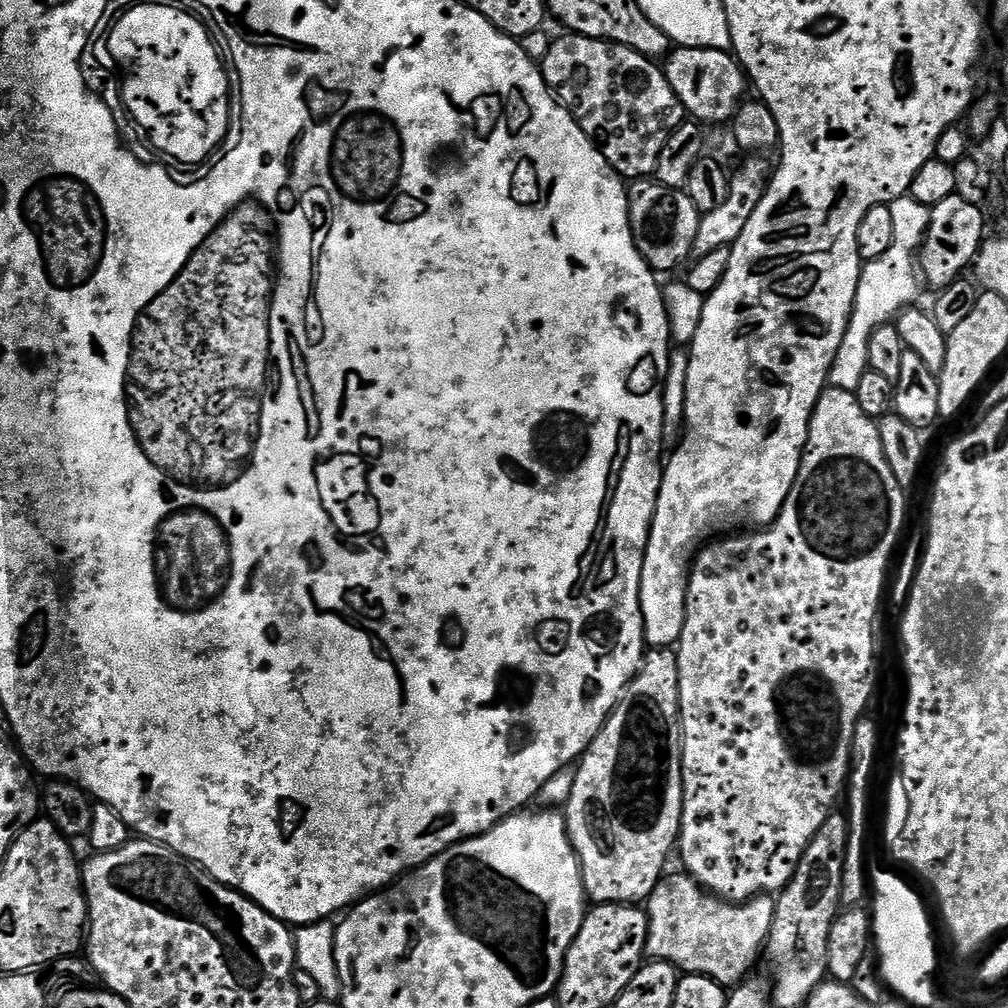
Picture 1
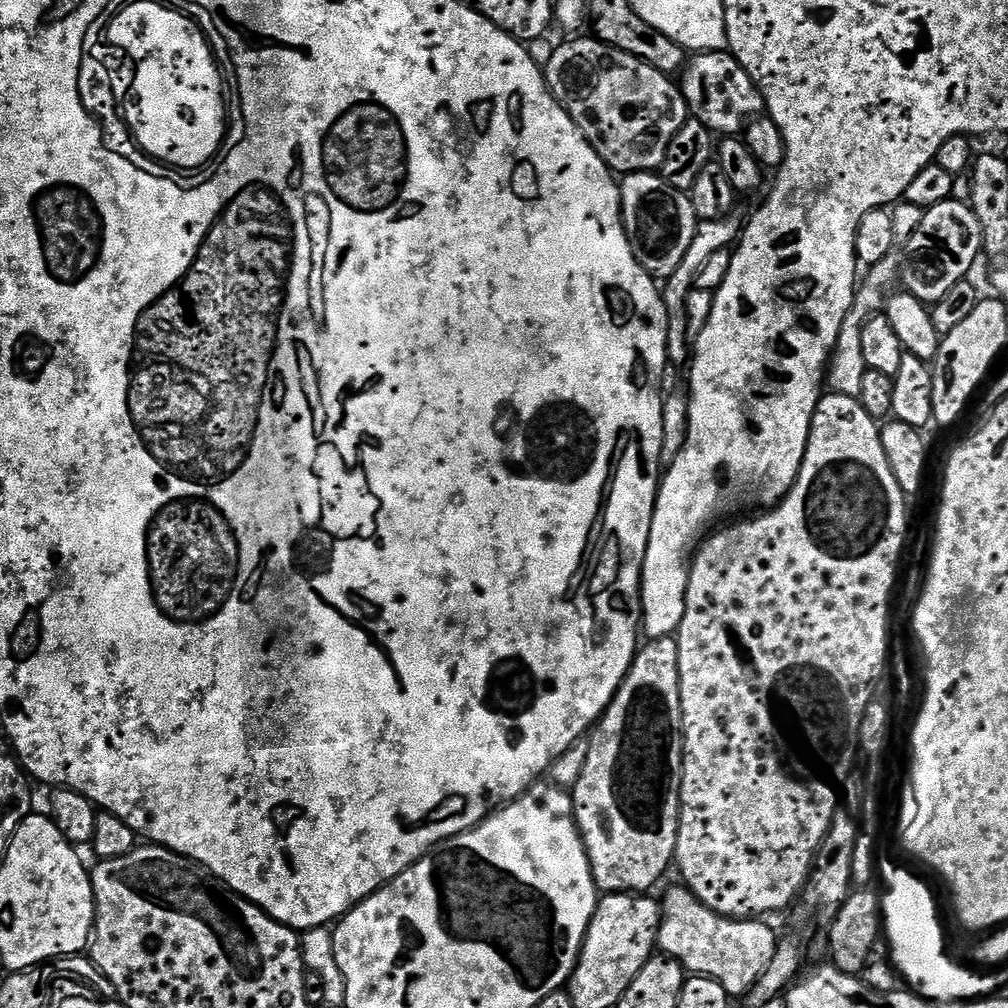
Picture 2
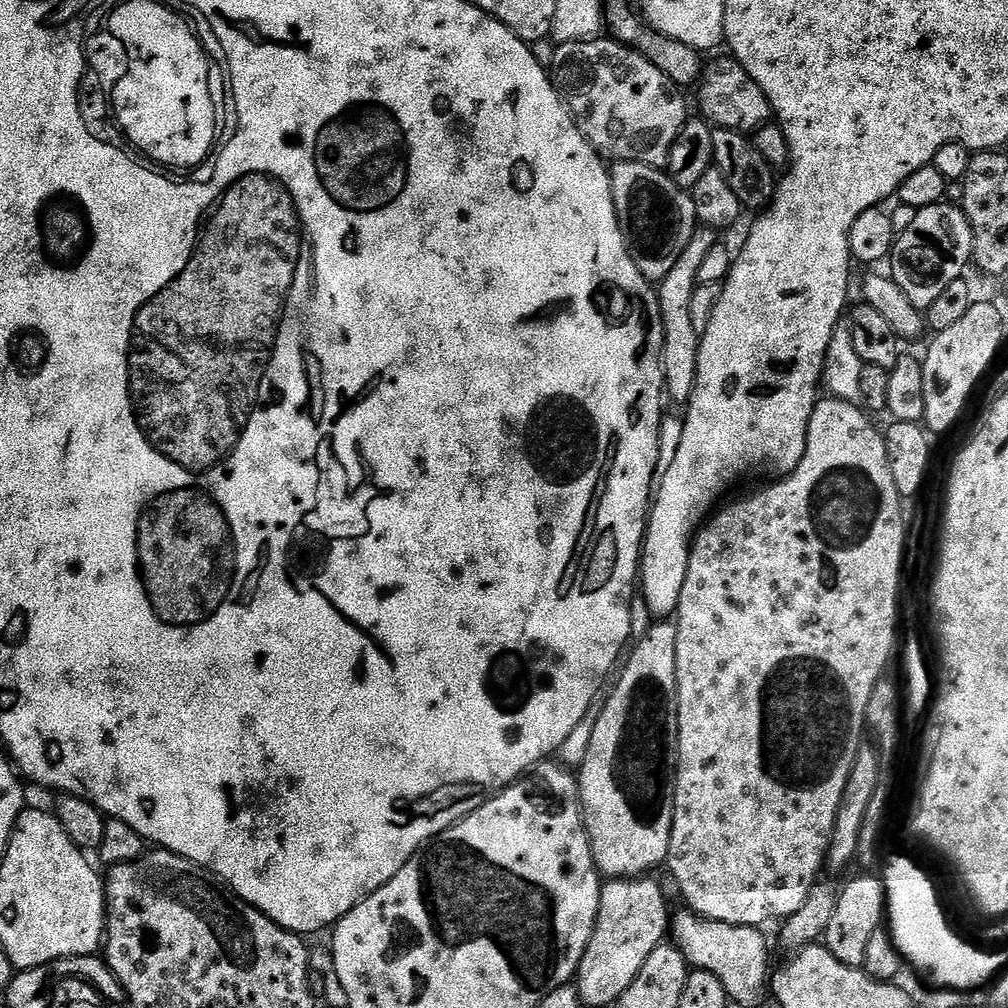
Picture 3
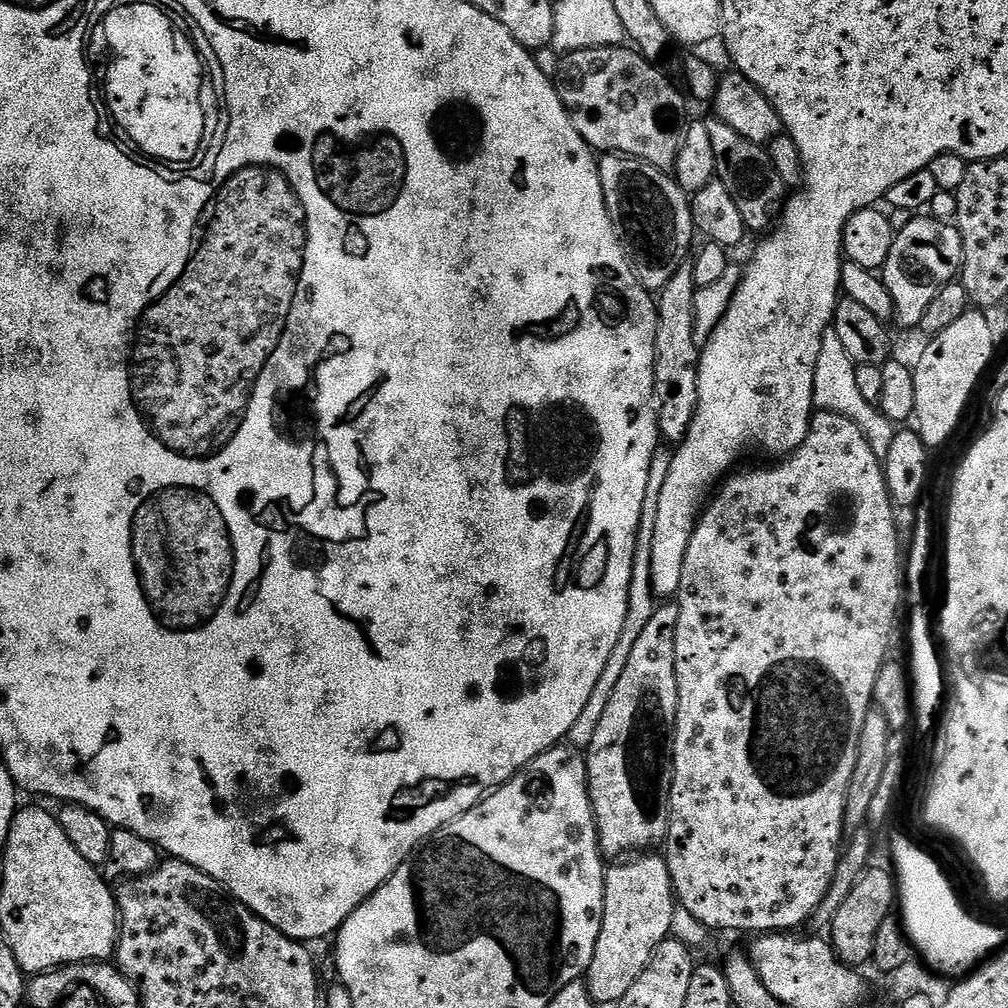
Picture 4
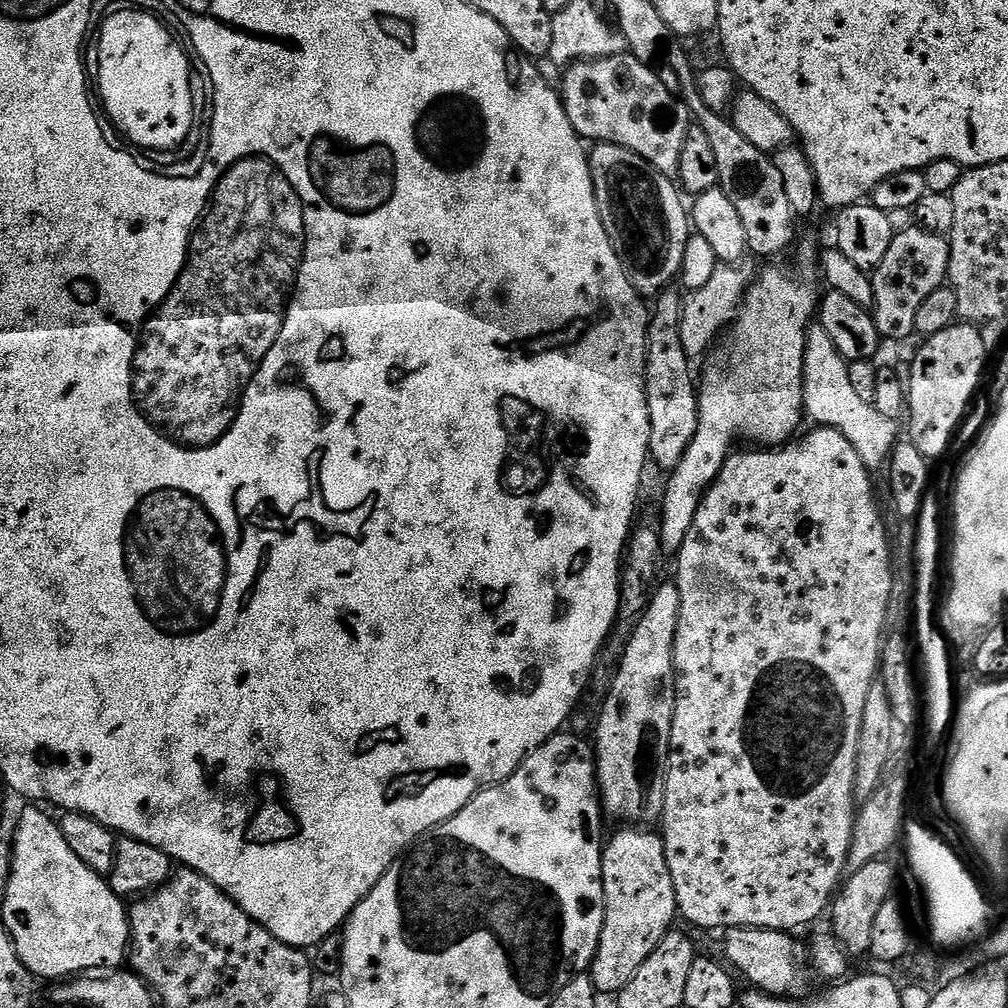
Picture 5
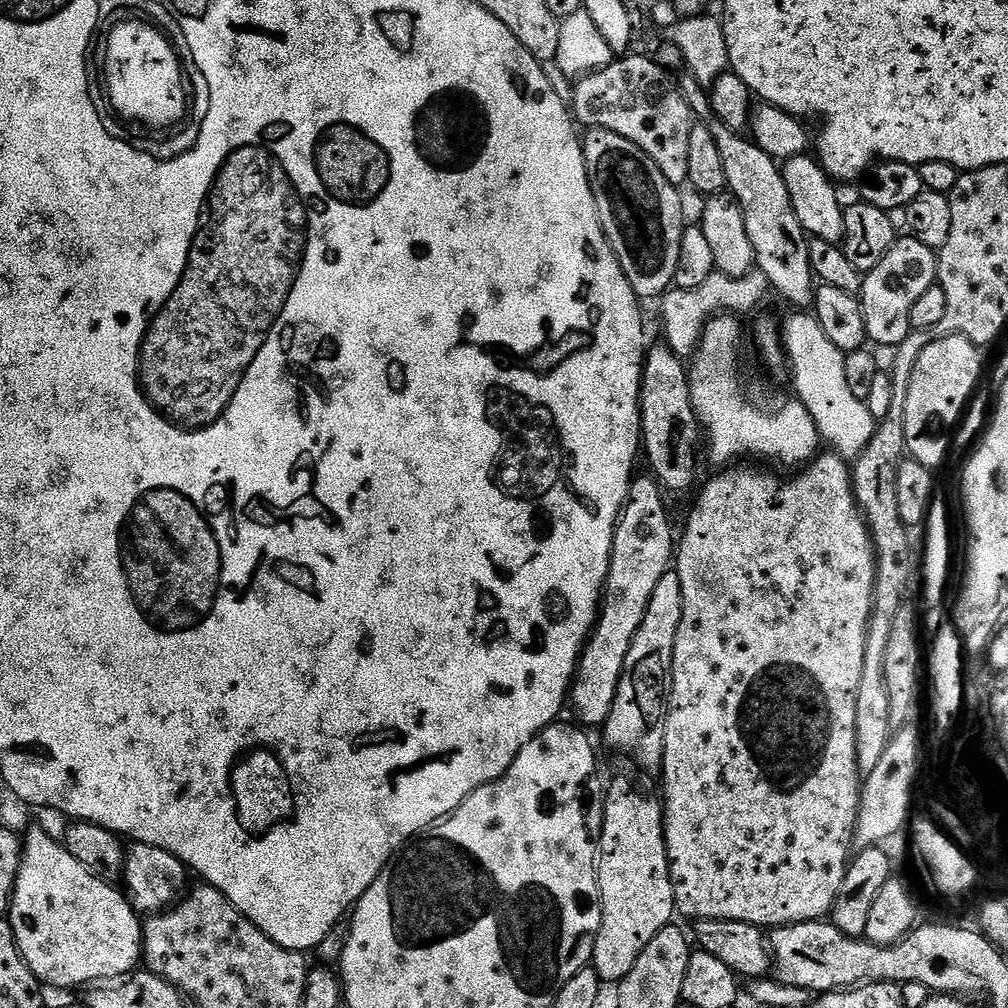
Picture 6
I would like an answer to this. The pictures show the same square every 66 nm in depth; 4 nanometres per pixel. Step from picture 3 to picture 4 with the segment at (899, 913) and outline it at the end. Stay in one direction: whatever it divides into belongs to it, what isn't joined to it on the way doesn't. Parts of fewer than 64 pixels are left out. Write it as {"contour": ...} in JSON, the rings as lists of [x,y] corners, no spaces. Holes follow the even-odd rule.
{"contour":[[[900,840],[890,848],[890,855],[896,859],[895,875],[898,877],[898,904],[904,907],[902,927],[912,942],[917,953],[924,955],[923,963],[929,969],[940,974],[948,972],[967,973],[973,960],[983,956],[992,945],[1000,942],[1000,932],[992,932],[992,928],[984,928],[984,924],[976,924],[976,920],[968,920],[964,912],[960,912],[960,904],[956,904],[956,896],[948,892],[948,884],[944,884],[944,876],[936,872],[936,864],[928,860],[928,856],[920,856],[908,840]]]}

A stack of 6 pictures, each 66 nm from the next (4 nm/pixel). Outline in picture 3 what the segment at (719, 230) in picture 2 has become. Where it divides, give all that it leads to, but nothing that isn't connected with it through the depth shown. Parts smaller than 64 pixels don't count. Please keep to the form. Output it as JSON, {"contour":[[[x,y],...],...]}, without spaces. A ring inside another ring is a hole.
{"contour":[[[697,227],[695,234],[686,242],[686,250],[674,262],[670,274],[659,281],[658,295],[660,297],[660,321],[664,331],[664,342],[660,345],[660,366],[664,378],[664,392],[680,406],[687,405],[692,399],[692,391],[696,385],[696,371],[698,370],[698,350],[700,349],[700,336],[692,321],[692,303],[698,287],[698,269],[706,254],[714,250],[718,243],[718,236],[711,228]]]}

